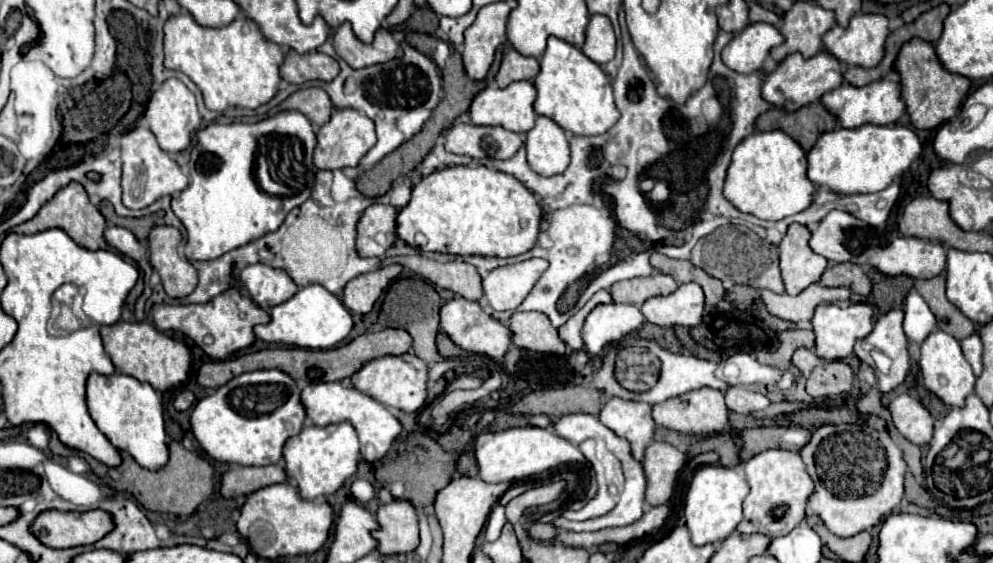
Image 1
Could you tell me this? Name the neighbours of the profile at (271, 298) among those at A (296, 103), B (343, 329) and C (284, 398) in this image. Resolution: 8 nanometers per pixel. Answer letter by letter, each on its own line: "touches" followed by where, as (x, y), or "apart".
A: apart
B: touches (285, 300)
C: apart

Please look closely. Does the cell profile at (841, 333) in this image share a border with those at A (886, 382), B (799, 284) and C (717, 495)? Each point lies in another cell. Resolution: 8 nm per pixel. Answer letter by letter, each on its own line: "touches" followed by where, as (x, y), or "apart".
A: touches (863, 336)
B: apart
C: apart

